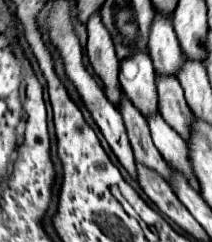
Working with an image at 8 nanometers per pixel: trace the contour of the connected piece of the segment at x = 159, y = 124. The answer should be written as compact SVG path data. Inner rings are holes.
M154 115L148 119L154 145L162 153L174 169L182 169L190 177L190 161L186 161L186 141L162 119L162 115Z

